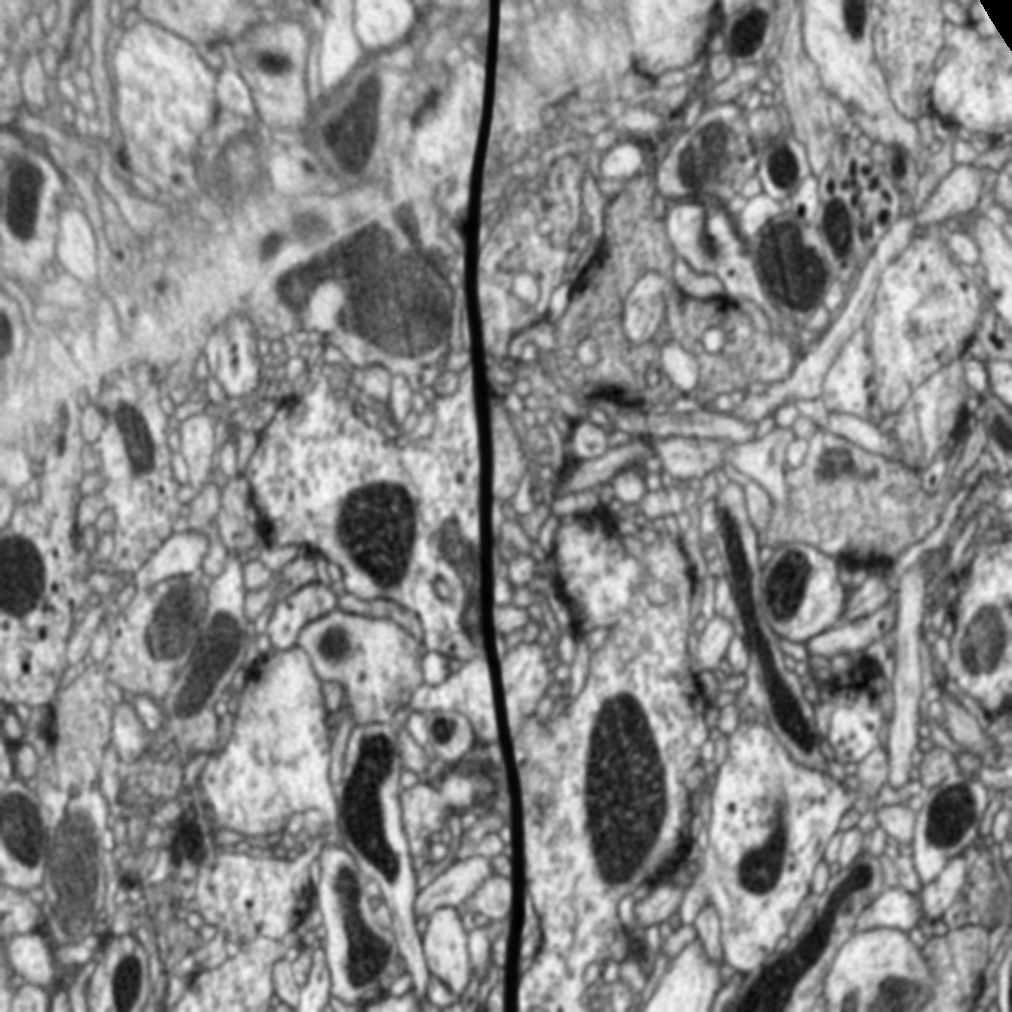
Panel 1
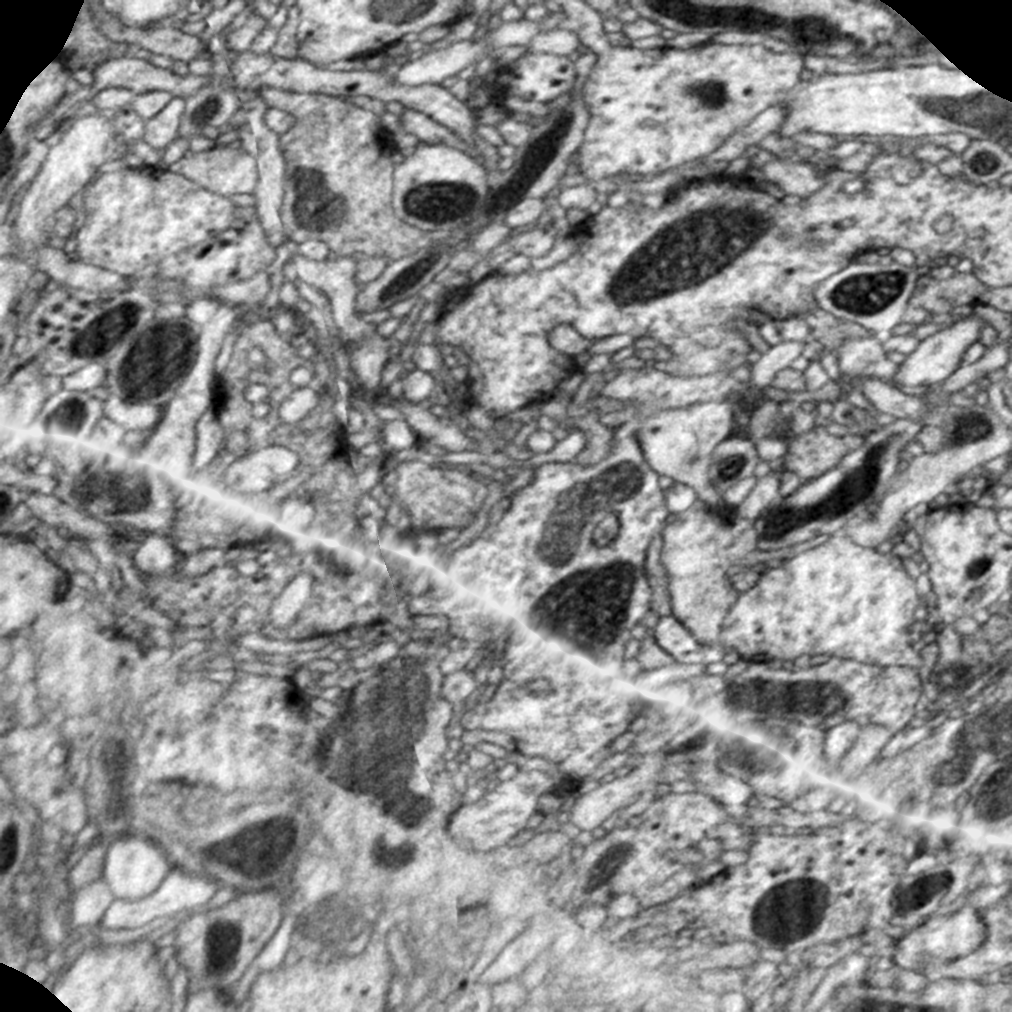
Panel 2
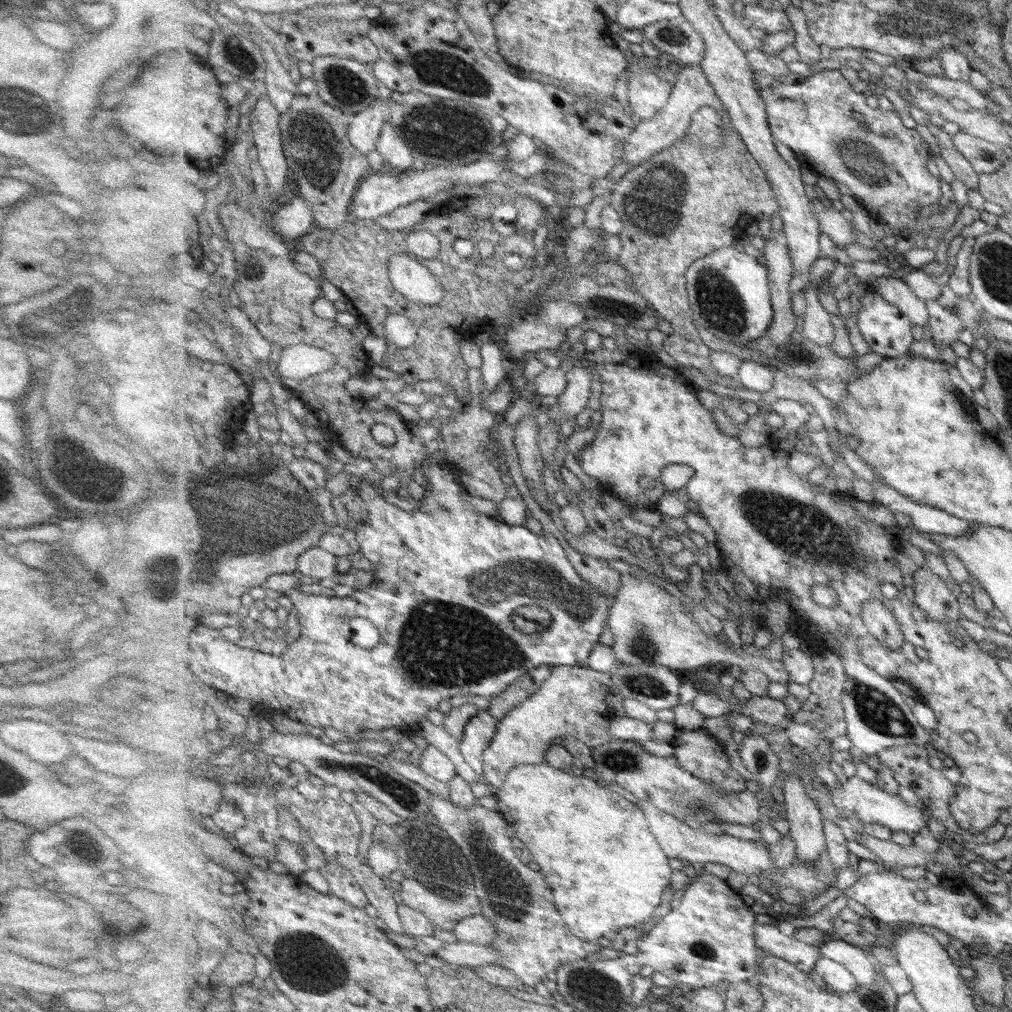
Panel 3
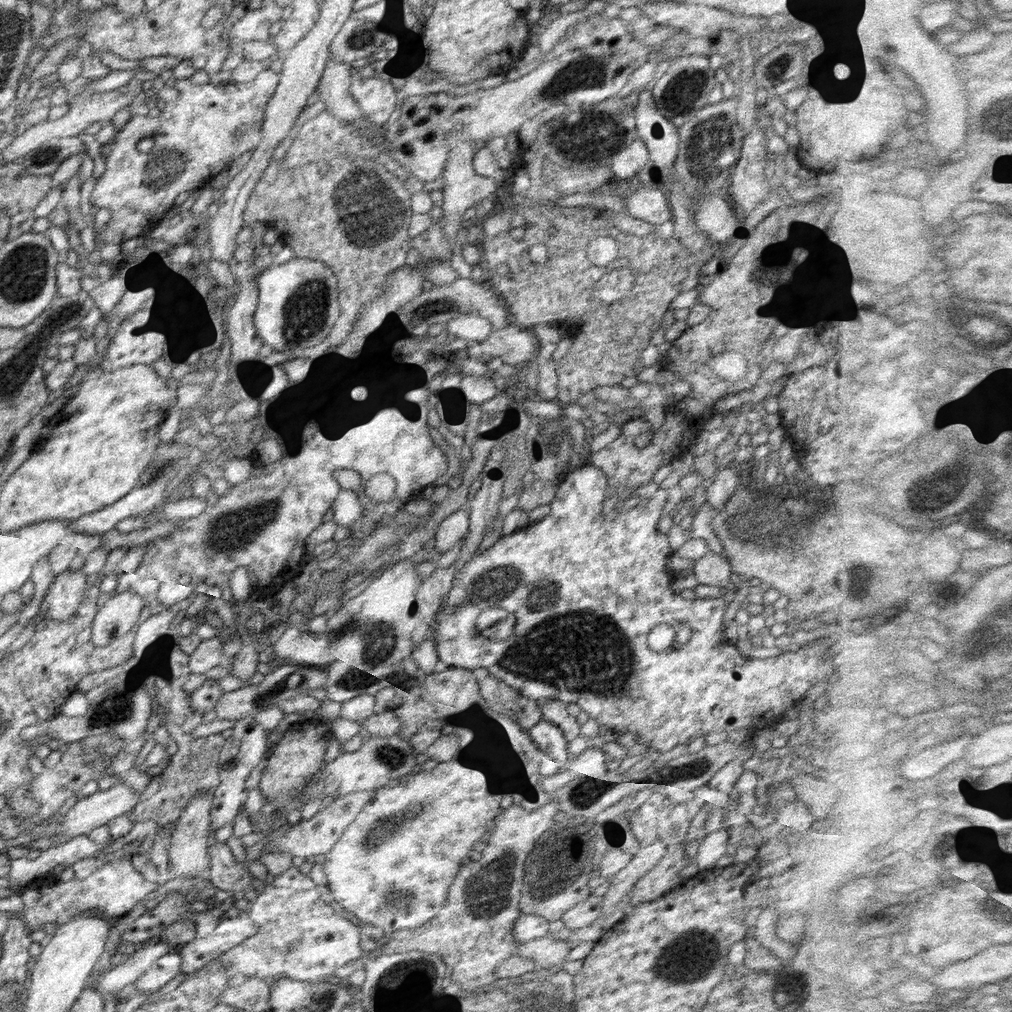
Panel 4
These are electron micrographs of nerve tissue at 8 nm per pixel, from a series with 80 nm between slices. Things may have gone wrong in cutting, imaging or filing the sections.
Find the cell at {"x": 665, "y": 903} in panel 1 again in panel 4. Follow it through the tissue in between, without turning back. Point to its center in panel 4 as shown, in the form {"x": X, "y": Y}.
{"x": 67, "y": 588}

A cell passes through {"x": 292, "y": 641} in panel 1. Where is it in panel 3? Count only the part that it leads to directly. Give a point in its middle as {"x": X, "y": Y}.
{"x": 480, "y": 732}

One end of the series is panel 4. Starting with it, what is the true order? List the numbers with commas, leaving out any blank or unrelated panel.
4, 3, 2, 1

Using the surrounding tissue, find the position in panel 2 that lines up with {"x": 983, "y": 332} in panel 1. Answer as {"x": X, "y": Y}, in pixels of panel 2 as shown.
{"x": 132, "y": 160}

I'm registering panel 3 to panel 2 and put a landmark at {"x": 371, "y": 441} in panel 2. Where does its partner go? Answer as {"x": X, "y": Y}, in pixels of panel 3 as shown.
{"x": 482, "y": 372}

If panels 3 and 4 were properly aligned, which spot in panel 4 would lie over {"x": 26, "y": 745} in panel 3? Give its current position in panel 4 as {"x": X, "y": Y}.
{"x": 999, "y": 750}

